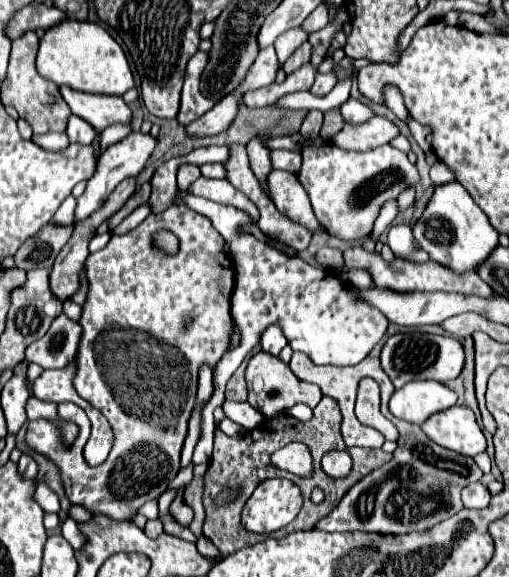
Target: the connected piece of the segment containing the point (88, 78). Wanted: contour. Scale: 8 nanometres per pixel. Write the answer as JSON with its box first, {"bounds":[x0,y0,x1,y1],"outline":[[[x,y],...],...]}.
{"bounds":[36,19,134,97],"outline":[[[68,19],[50,27],[40,39],[36,69],[44,79],[56,83],[58,87],[66,85],[82,93],[120,97],[134,87],[134,77],[122,47],[108,35],[106,29],[90,21],[80,23]]]}

